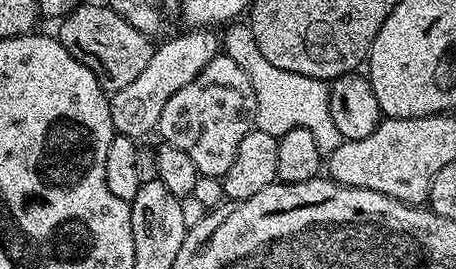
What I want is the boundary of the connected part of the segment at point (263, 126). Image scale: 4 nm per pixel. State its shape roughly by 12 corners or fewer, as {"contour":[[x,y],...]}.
{"contour":[[248,24],[228,26],[224,54],[250,75],[256,128],[312,132],[330,156],[344,141],[330,86],[274,67]]}

